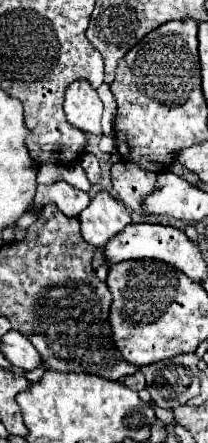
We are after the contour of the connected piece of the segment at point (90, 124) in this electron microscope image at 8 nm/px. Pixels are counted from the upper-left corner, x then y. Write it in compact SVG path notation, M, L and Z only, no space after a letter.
M72 82L64 94L64 114L72 126L86 134L102 136L102 102L88 82Z

